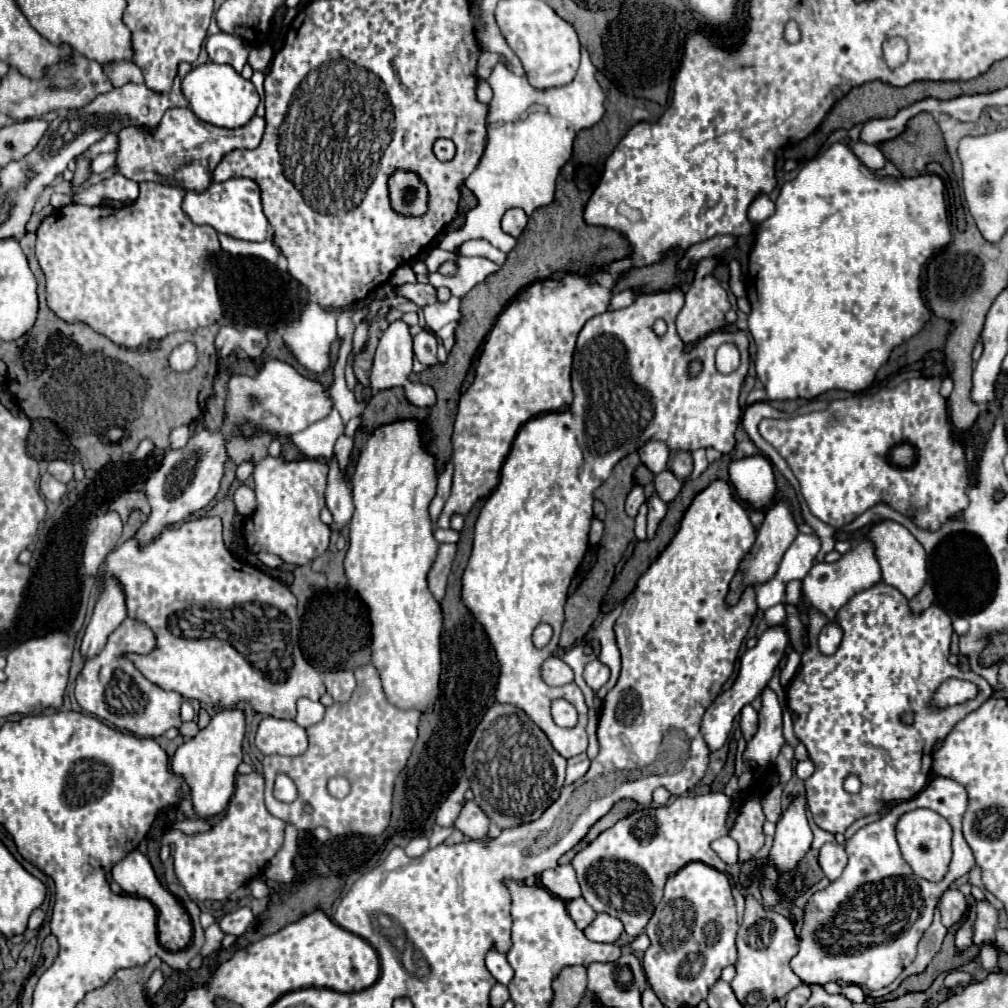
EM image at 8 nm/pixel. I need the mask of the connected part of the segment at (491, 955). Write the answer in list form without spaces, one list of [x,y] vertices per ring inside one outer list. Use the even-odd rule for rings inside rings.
[[[494,950],[488,952],[488,956],[486,956],[486,968],[496,978],[496,982],[500,982],[504,986],[508,986],[514,976],[514,970],[510,968],[506,956],[500,952],[494,952]]]

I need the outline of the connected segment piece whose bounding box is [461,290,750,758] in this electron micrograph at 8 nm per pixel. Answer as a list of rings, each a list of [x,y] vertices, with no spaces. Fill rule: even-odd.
[[[660,290],[656,294],[640,294],[632,306],[628,308],[620,308],[620,310],[608,310],[604,312],[602,316],[594,316],[590,318],[584,328],[580,330],[578,334],[578,342],[576,342],[576,352],[574,352],[574,364],[572,364],[572,390],[574,390],[574,402],[566,408],[566,410],[560,410],[560,412],[548,412],[548,414],[542,414],[542,416],[536,416],[532,420],[528,420],[514,444],[512,444],[512,450],[502,466],[502,474],[500,474],[500,484],[498,488],[490,494],[490,498],[486,500],[486,504],[482,506],[480,510],[480,518],[476,520],[476,526],[474,526],[474,544],[472,544],[472,554],[470,554],[470,560],[468,560],[468,566],[464,570],[464,576],[462,576],[462,590],[461,596],[464,600],[464,604],[472,610],[472,614],[476,616],[476,620],[484,626],[494,650],[496,650],[496,656],[498,656],[498,662],[500,662],[500,678],[498,678],[498,688],[496,688],[496,700],[498,702],[510,702],[510,704],[516,704],[518,708],[522,708],[544,732],[546,736],[550,738],[552,746],[564,756],[564,758],[572,758],[580,752],[586,752],[588,748],[588,738],[586,738],[586,724],[588,724],[588,708],[584,704],[584,696],[580,694],[580,688],[576,684],[568,684],[568,686],[558,686],[558,688],[552,688],[548,684],[544,684],[542,676],[540,676],[540,664],[552,656],[552,652],[556,650],[558,646],[560,634],[562,631],[562,622],[564,622],[564,604],[566,604],[566,596],[568,596],[568,586],[578,570],[578,566],[584,562],[584,556],[586,556],[586,550],[588,550],[588,532],[590,532],[590,522],[592,522],[592,490],[598,488],[612,472],[612,468],[616,466],[618,460],[622,460],[624,456],[628,456],[630,452],[636,452],[640,446],[644,446],[646,442],[650,440],[660,440],[664,444],[668,444],[670,450],[686,450],[686,452],[692,452],[692,450],[698,450],[698,448],[708,448],[712,446],[714,450],[718,450],[720,454],[730,454],[734,450],[734,432],[736,432],[736,426],[740,422],[740,416],[742,416],[742,410],[740,410],[740,404],[738,404],[738,394],[740,394],[740,386],[744,382],[744,376],[748,374],[748,366],[750,366],[750,358],[748,358],[748,336],[744,332],[728,332],[728,330],[720,330],[720,332],[712,332],[702,340],[696,342],[690,348],[686,348],[680,340],[680,336],[676,334],[676,326],[674,326],[674,320],[680,312],[680,308],[684,306],[684,292],[682,290]],[[662,318],[666,324],[668,324],[668,332],[664,336],[658,336],[654,330],[652,330],[652,324]],[[722,344],[736,344],[738,350],[740,350],[740,366],[732,372],[732,374],[720,374],[714,366],[714,354],[718,350],[718,346]],[[692,360],[700,360],[702,362],[702,372],[696,374],[696,376],[690,376],[688,374],[688,368],[690,368],[690,362]],[[540,622],[548,622],[552,628],[554,628],[554,636],[550,640],[548,646],[544,648],[536,648],[532,644],[532,630],[540,624]],[[556,698],[564,698],[564,700],[574,700],[574,708],[578,710],[578,724],[574,728],[560,728],[554,724],[552,720],[552,712],[550,712],[550,706]]]

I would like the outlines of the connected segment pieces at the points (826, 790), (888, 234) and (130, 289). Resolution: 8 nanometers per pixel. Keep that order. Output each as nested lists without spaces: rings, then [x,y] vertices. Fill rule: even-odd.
[[[880,582],[868,590],[856,592],[834,618],[844,632],[838,650],[832,656],[824,656],[818,650],[818,634],[826,626],[826,616],[812,612],[810,628],[808,628],[808,650],[802,654],[800,672],[788,686],[788,706],[794,712],[794,734],[808,748],[810,760],[816,766],[816,772],[806,780],[806,798],[810,812],[814,816],[816,826],[826,832],[838,834],[844,832],[852,822],[864,818],[868,814],[880,812],[882,802],[900,802],[916,796],[928,782],[932,752],[940,740],[948,736],[948,732],[970,712],[978,710],[990,696],[992,686],[972,674],[962,672],[958,666],[948,662],[950,656],[950,636],[952,636],[952,620],[950,616],[938,608],[930,606],[920,616],[912,614],[908,608],[908,600],[892,586]],[[948,678],[970,680],[978,686],[978,696],[962,706],[952,706],[944,710],[930,708],[930,698],[934,694],[934,686],[940,686]],[[902,714],[914,714],[912,724],[902,722]],[[846,774],[858,774],[862,780],[862,790],[858,794],[848,794],[842,788]]]
[[[836,142],[828,150],[810,160],[794,180],[786,182],[780,190],[780,196],[776,200],[776,212],[766,218],[758,234],[755,234],[754,248],[750,252],[748,268],[748,284],[746,294],[752,304],[752,312],[748,316],[748,328],[756,344],[756,374],[762,380],[768,400],[796,400],[806,398],[812,400],[826,390],[848,390],[848,392],[860,392],[868,388],[878,372],[878,368],[888,360],[890,352],[900,346],[902,342],[916,336],[924,324],[930,318],[930,310],[926,308],[922,294],[920,294],[920,274],[928,258],[950,244],[953,236],[950,230],[950,223],[947,214],[945,201],[945,184],[936,174],[920,174],[914,178],[876,178],[876,174],[862,166],[862,162],[852,154],[852,150]]]
[[[140,182],[140,196],[136,198],[134,204],[124,206],[124,208],[112,208],[112,206],[84,206],[84,204],[68,204],[64,208],[54,210],[36,230],[36,258],[40,262],[40,268],[44,270],[46,276],[46,298],[48,298],[48,308],[64,322],[84,322],[98,334],[104,334],[112,342],[124,348],[138,348],[142,344],[148,344],[152,338],[164,338],[170,332],[178,330],[196,330],[198,326],[210,326],[220,320],[222,316],[222,306],[220,306],[220,296],[216,290],[216,276],[212,270],[210,258],[220,252],[220,242],[218,234],[212,226],[198,226],[188,220],[188,216],[182,212],[182,200],[184,200],[184,190],[182,188],[166,188],[156,182]]]

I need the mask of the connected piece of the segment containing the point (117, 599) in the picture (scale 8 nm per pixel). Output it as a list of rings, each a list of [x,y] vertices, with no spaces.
[[[108,580],[104,592],[100,594],[94,614],[84,630],[84,638],[80,644],[80,654],[84,660],[94,658],[108,642],[108,634],[112,634],[126,618],[124,594],[116,580]]]

